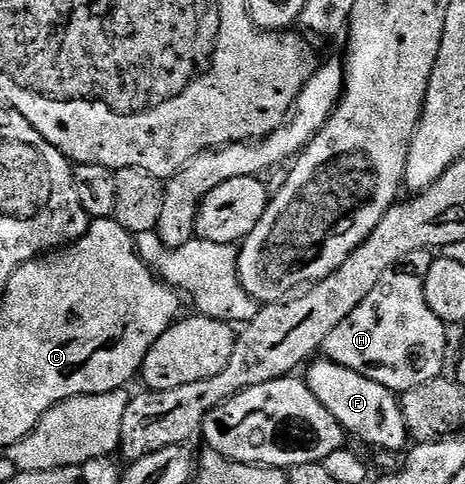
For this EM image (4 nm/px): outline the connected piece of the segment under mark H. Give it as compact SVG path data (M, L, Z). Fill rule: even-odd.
M393 270L380 279L380 284L364 299L346 318L346 322L338 322L334 330L326 338L322 349L327 359L342 364L386 386L390 391L403 394L414 386L422 386L422 382L430 382L445 371L444 351L448 348L448 336L444 321L440 320L434 310L426 302L423 279L412 272Z

